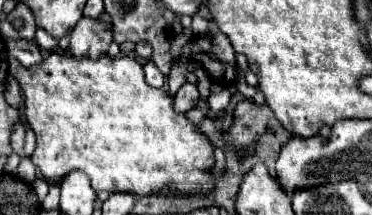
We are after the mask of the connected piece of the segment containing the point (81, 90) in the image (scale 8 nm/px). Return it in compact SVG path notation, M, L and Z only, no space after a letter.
M49 54L39 66L33 66L31 70L27 68L21 68L17 72L17 80L19 84L23 86L25 90L25 118L31 126L31 130L35 130L35 136L37 136L37 148L35 152L31 154L31 160L33 164L41 170L41 174L47 178L47 180L53 180L53 182L61 182L69 172L73 170L83 170L89 174L91 178L91 186L95 192L101 192L101 190L107 190L109 194L113 192L127 192L127 194L133 194L137 198L143 198L143 196L153 196L153 194L161 194L161 190L169 190L169 194L175 194L175 196L189 196L189 194L201 194L201 196L207 196L215 190L215 178L211 176L211 168L215 164L215 156L213 156L213 144L209 142L209 138L199 130L199 126L191 124L187 120L185 114L179 114L173 110L173 96L169 96L165 90L161 88L151 88L147 82L145 82L145 76L143 76L143 66L131 58L131 56L119 56L119 58L109 58L107 54L101 56L101 60L91 60L91 58L83 58L83 60L77 60L73 56L63 56L63 54Z

